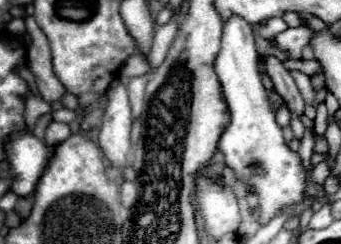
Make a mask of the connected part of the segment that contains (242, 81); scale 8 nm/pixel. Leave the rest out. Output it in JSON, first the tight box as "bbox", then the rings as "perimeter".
{"bbox":[215,17,313,225],"perimeter":[[[231,17],[223,27],[223,41],[215,61],[215,73],[223,85],[223,95],[231,111],[231,125],[221,135],[219,149],[225,157],[225,165],[233,169],[235,177],[245,185],[247,191],[257,195],[261,209],[259,223],[267,225],[271,219],[307,199],[307,185],[311,181],[313,167],[305,167],[299,153],[291,151],[285,143],[283,131],[275,121],[269,93],[263,87],[253,29],[241,17]]]}

